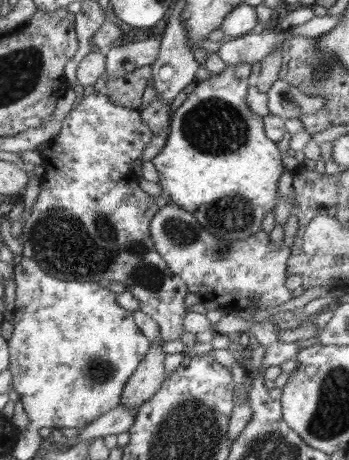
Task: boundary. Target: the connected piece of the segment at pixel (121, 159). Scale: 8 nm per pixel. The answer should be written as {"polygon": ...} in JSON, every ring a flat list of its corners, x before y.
{"polygon":[[94,91,92,94,88,94,88,96,83,95,79,98,74,108,68,113,68,116,62,120,60,132,38,147,41,158,43,159,41,165,45,168,45,171,40,178,40,192,38,192,36,203,34,203,31,209,30,217,23,223,19,239,24,242,23,256,36,261,44,272,51,274,54,278,59,278,66,282,100,282,100,280,106,278,106,280,110,280,112,283,120,282,120,284,124,284,127,291,134,294,136,300,140,302,140,310,156,321,156,324,159,326,160,337,164,339,164,342,168,342,180,338,180,334,185,331,183,322,187,311,184,305,184,298,189,290,186,283,180,276,170,270,166,261,154,249,154,242,149,233,149,224,159,207,154,202,154,196,149,196,140,188,137,182,138,176,131,167,132,162,136,162,138,158,142,158,142,152,144,152,146,144,152,140,152,136,154,136,154,133,142,122,139,109,134,110,128,107,116,106,108,98,106,92]]}

